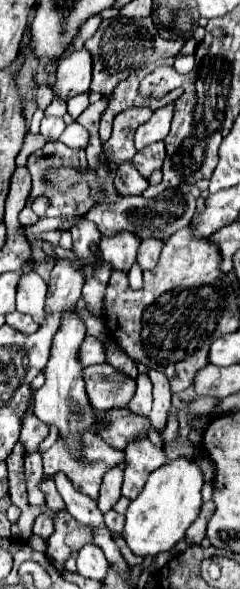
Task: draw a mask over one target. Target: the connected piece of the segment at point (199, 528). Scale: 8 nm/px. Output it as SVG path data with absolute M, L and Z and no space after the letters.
M212 500L210 502L204 502L200 516L196 518L196 522L186 532L186 538L184 540L188 544L200 544L206 538L206 524L208 524L208 518L212 516L212 510L214 510L214 502Z

